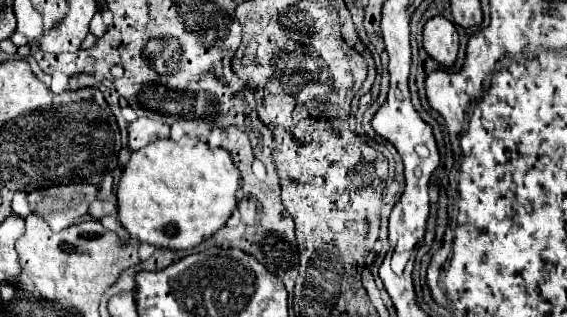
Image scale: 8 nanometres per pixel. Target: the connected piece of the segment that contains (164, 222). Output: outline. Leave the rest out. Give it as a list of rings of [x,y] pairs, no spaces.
[[[183,135],[179,141],[159,139],[131,153],[129,163],[123,169],[117,189],[119,221],[129,231],[129,235],[141,243],[151,243],[163,249],[191,249],[201,241],[209,239],[217,229],[221,229],[231,213],[237,209],[237,189],[239,189],[239,169],[233,165],[231,155],[225,149],[213,149],[197,137]]]

